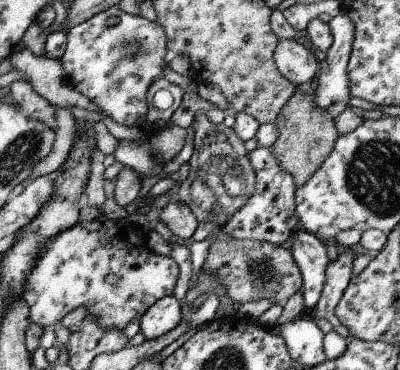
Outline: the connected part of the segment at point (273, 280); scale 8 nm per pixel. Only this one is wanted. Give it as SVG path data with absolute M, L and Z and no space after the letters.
M217 239L216 242L210 245L207 258L202 265L202 271L205 274L215 274L226 289L226 295L238 305L265 298L271 300L272 305L279 304L283 306L292 295L302 289L302 275L291 252L285 246L278 246L271 242L235 239L227 242Z

